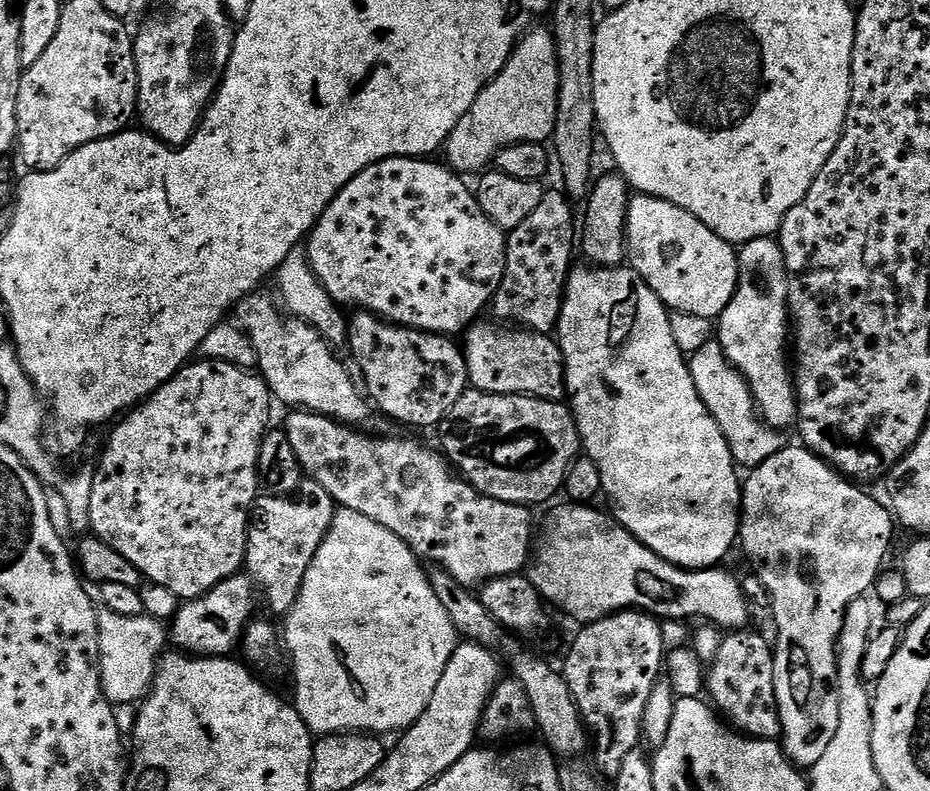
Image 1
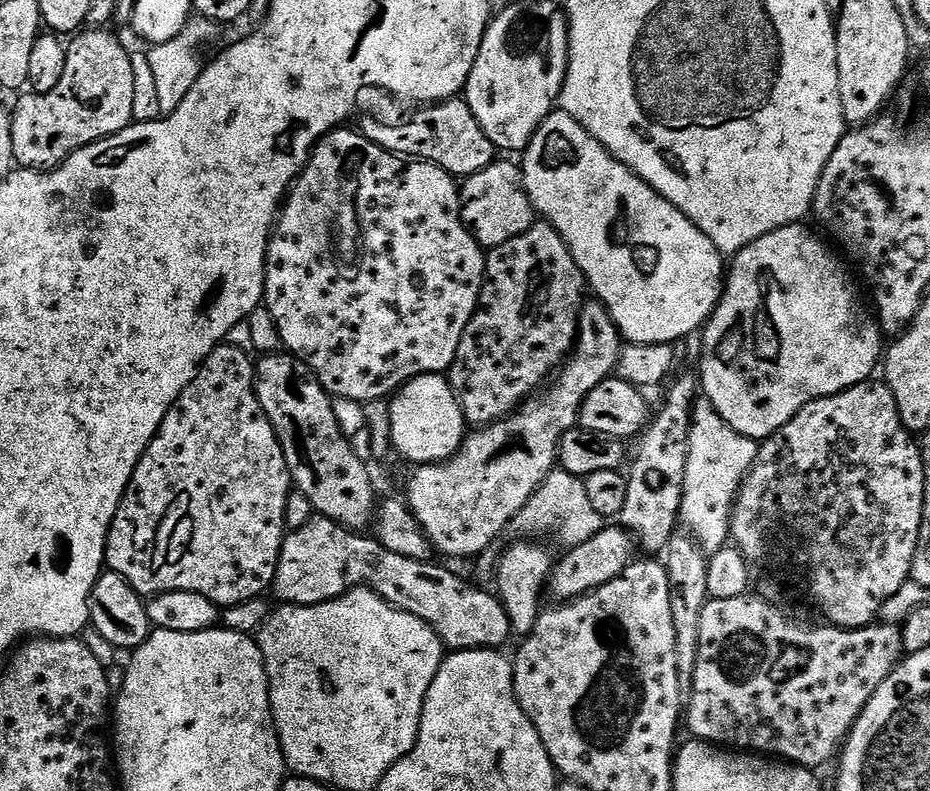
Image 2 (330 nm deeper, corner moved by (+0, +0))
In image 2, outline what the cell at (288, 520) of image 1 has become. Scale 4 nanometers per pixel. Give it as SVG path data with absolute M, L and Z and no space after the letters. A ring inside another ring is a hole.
M317 515L308 520L306 526L293 528L284 537L284 545L280 551L280 561L276 567L276 578L272 582L271 591L276 592L279 603L284 606L307 606L310 604L324 604L328 600L337 600L354 588L371 588L379 594L387 604L401 608L404 612L422 618L440 636L440 640L449 649L463 650L465 648L495 648L513 635L512 624L503 604L491 591L477 586L475 583L464 581L455 576L448 568L439 568L436 562L402 558L402 554L386 550L379 540L369 538L351 528L344 528L335 524L333 520Z

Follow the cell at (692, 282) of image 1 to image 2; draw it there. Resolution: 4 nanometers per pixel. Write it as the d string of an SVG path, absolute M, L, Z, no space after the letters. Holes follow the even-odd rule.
M563 110L552 111L542 122L542 126L538 126L534 138L522 153L522 171L524 189L528 191L532 207L547 223L553 224L558 230L558 234L562 234L570 254L574 254L574 262L578 262L587 287L591 291L593 288L596 291L593 292L595 299L607 306L608 313L614 318L617 330L627 343L673 345L678 339L691 337L691 332L695 328L696 331L703 329L709 316L720 303L722 289L726 283L726 264L720 251L714 246L714 242L710 242L710 238L706 238L706 234L702 234L702 230L698 230L698 226L694 226L694 222L690 222L690 218L686 218L686 214L682 214L669 200L658 195L641 176L634 174L625 164L614 159L581 124L574 122L574 118L570 118L570 114L566 114Z

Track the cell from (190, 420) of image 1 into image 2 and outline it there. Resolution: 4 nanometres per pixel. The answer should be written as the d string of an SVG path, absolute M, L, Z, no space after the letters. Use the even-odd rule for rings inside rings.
M225 342L211 352L200 367L200 373L182 390L182 394L174 402L174 406L166 414L158 434L150 442L150 446L142 454L130 482L126 486L126 494L114 514L114 522L108 531L108 541L104 551L104 563L107 571L117 572L141 596L151 598L159 592L173 592L174 590L190 590L210 598L217 606L231 606L244 604L247 600L254 600L265 595L272 587L276 578L276 567L280 561L280 551L284 545L286 529L286 502L289 492L293 491L292 475L288 473L286 458L282 454L282 446L274 434L274 426L266 418L262 406L258 402L256 393L256 366L249 353L231 348Z

